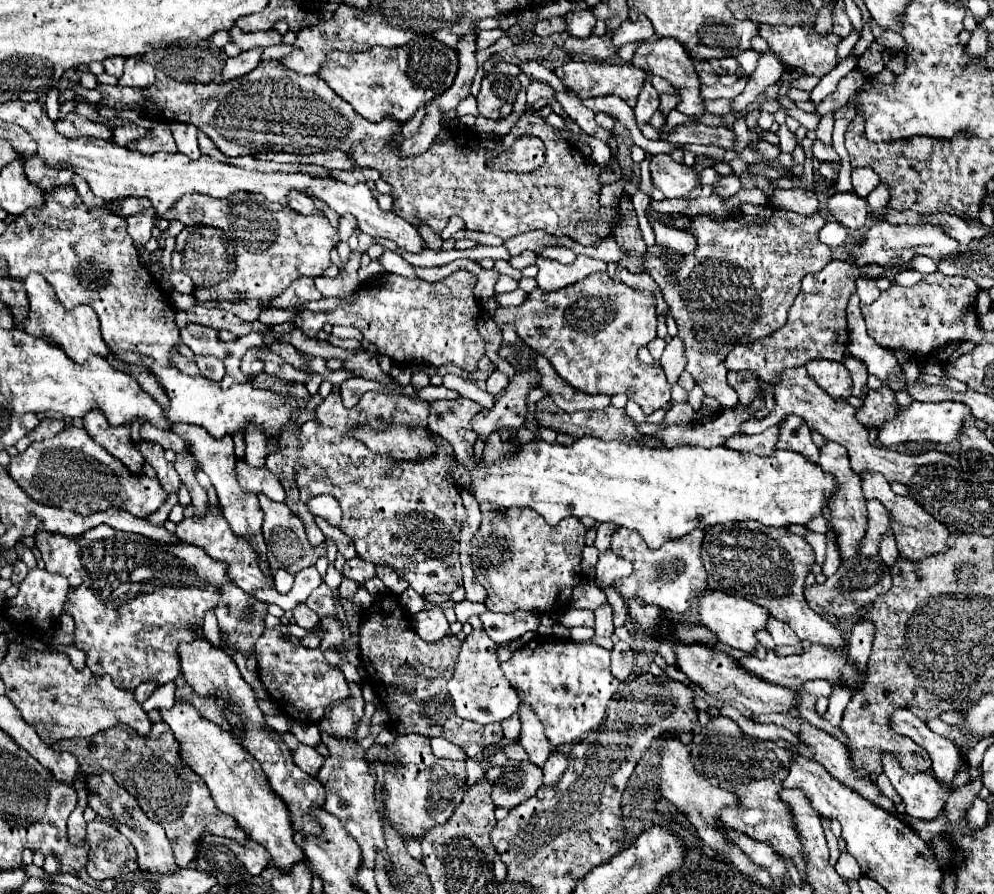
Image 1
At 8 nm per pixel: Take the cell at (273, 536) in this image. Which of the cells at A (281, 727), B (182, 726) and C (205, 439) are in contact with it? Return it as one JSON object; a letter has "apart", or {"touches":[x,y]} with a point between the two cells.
{"A":"apart","B":"apart","C":{"touches":[262,532]}}

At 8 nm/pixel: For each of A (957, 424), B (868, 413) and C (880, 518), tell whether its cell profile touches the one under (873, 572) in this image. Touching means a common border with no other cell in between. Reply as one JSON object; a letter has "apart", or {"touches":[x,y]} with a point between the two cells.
{"A":"apart","B":"apart","C":{"touches":[868,556]}}

